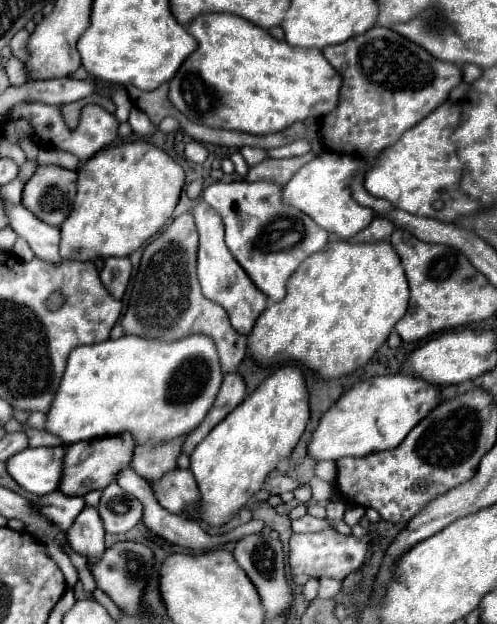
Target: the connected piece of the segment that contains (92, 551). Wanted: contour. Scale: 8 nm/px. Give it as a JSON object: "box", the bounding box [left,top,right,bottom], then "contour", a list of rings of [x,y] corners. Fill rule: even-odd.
{"box":[67,506,105,560],"contour":[[[85,506],[77,516],[75,524],[67,532],[69,546],[81,556],[87,556],[89,560],[99,558],[103,554],[105,550],[103,536],[105,536],[103,520],[95,506]]]}

